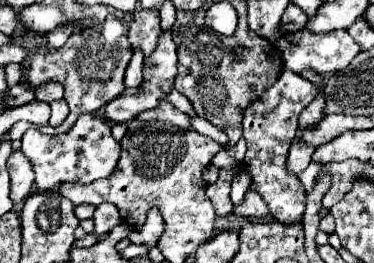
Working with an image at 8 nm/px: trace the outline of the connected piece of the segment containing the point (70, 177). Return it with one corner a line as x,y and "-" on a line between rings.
102,113
80,115
74,127
64,135
44,135
38,129
28,129
22,137
22,153
32,163
38,191
56,191
62,183
94,183
110,177
120,159
120,143
112,137
112,123

